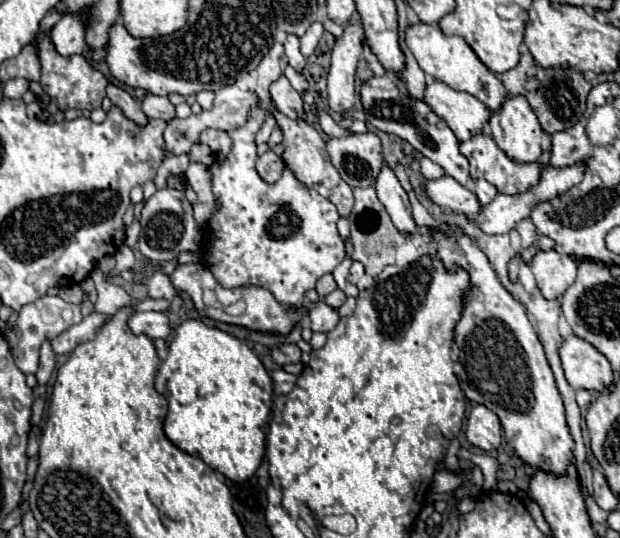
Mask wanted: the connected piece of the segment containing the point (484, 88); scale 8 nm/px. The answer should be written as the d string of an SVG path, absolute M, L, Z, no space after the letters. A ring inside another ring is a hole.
M411 25L405 31L405 43L409 45L411 53L415 55L419 67L423 69L425 75L435 77L437 81L447 83L451 89L455 91L465 91L473 97L477 97L481 103L485 103L491 111L497 111L497 107L501 107L501 103L505 103L507 99L507 91L503 87L503 83L497 79L495 73L491 73L481 59L475 55L475 51L465 43L465 39L461 37L447 37L439 25Z

